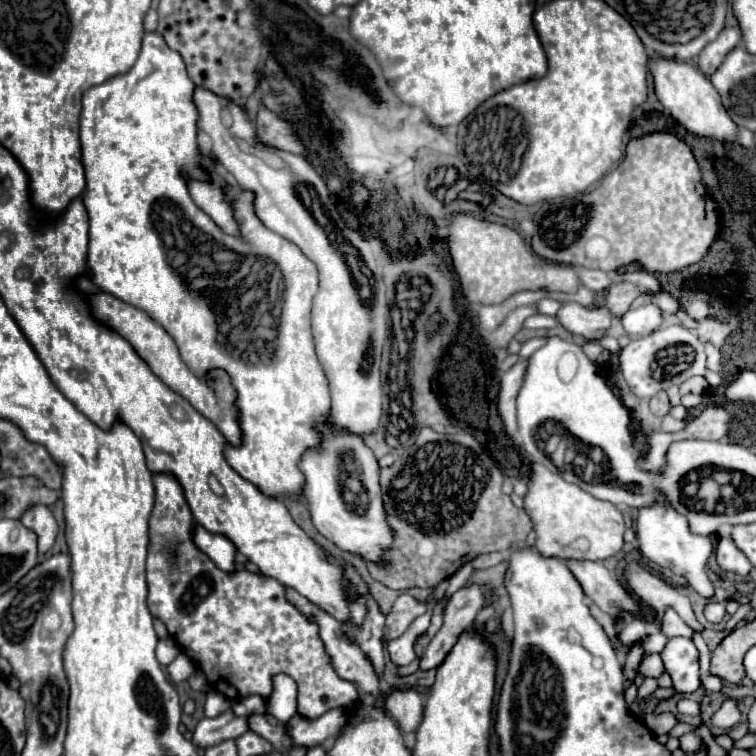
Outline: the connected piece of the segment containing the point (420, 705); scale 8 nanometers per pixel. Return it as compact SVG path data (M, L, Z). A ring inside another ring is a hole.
M392 689L384 699L384 707L404 733L414 733L416 723L424 717L424 701L414 689Z

